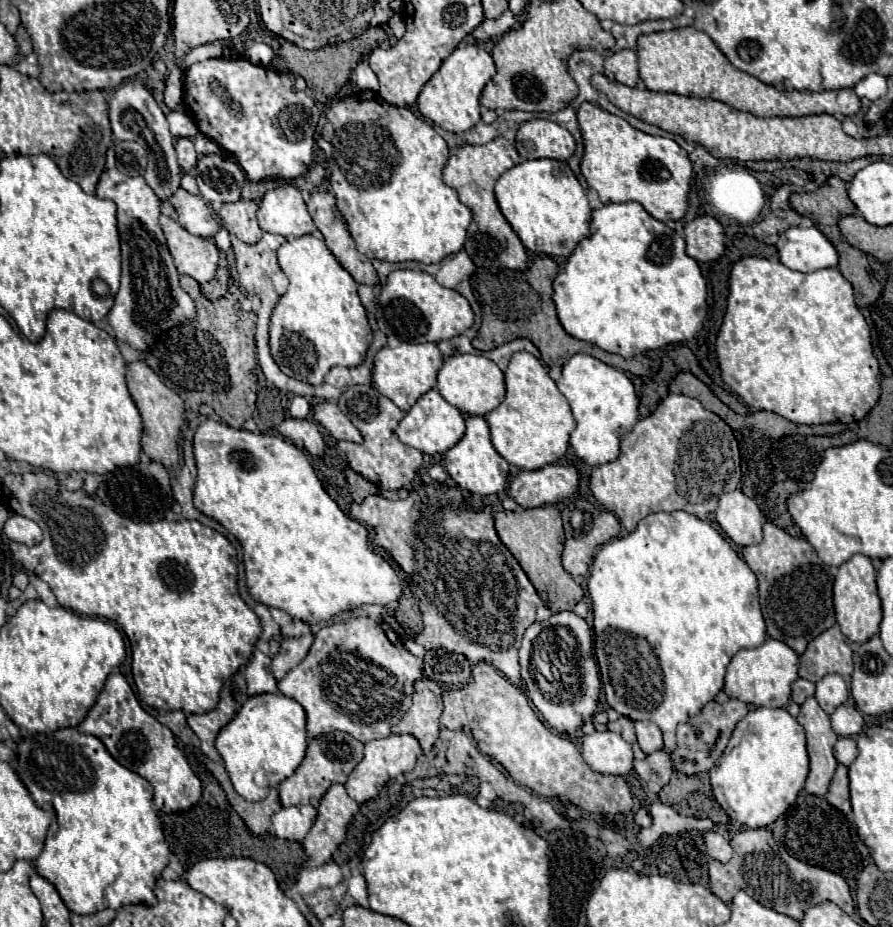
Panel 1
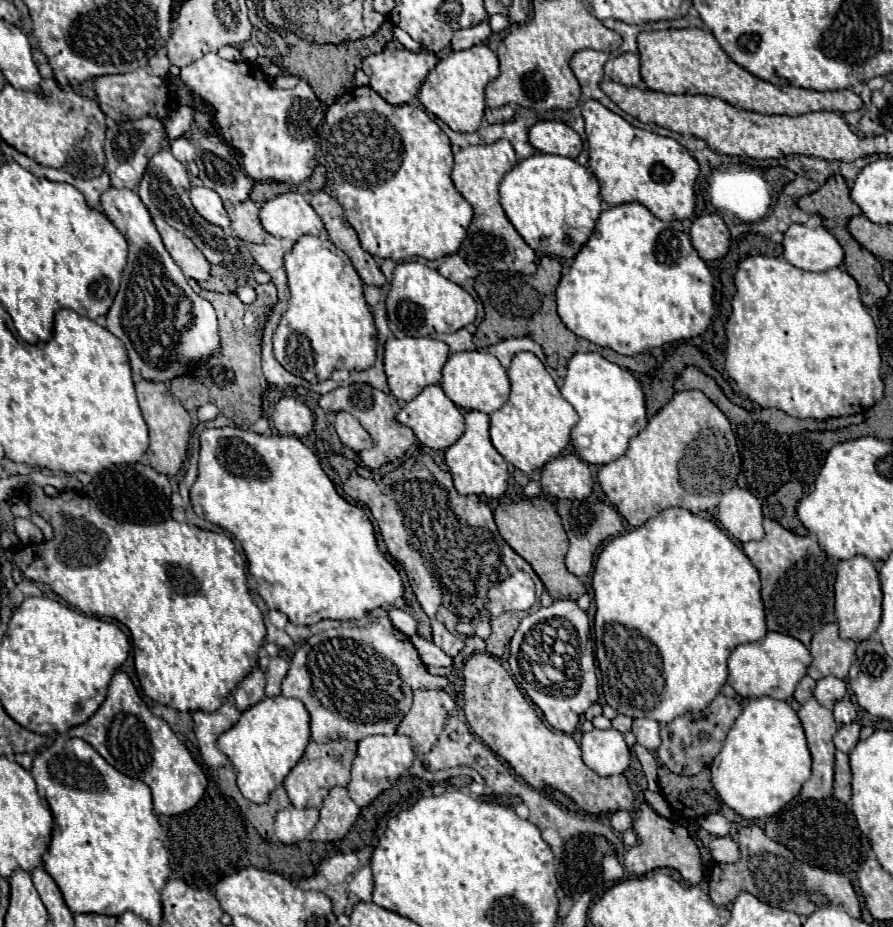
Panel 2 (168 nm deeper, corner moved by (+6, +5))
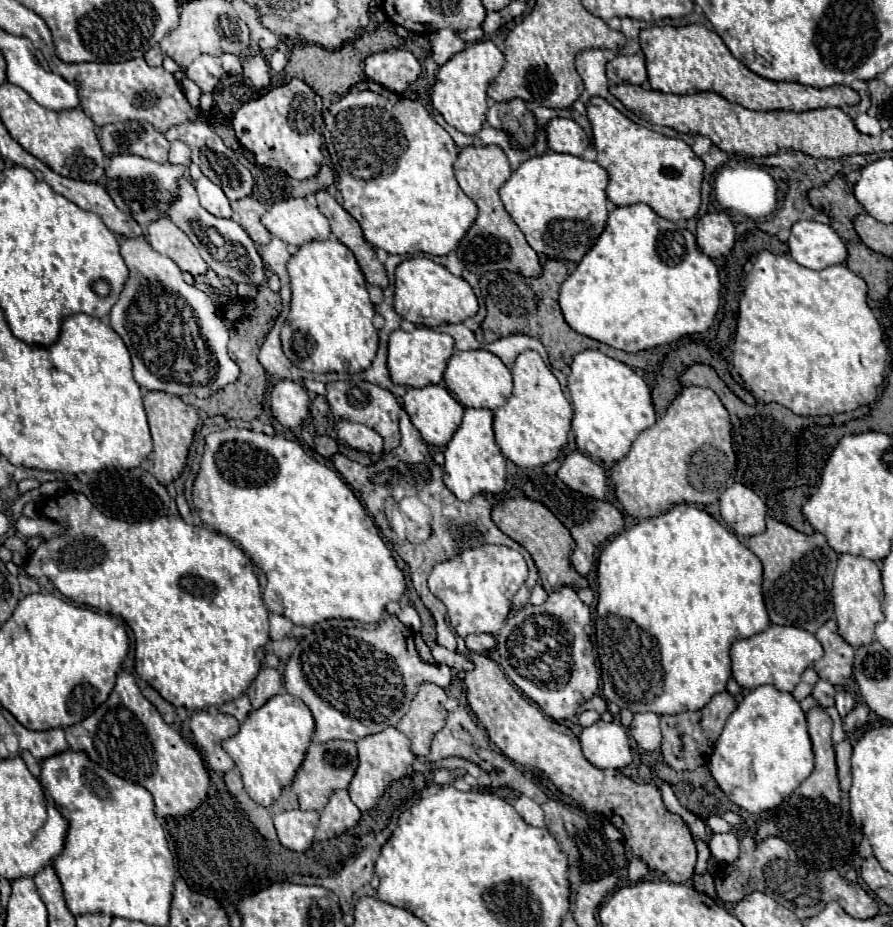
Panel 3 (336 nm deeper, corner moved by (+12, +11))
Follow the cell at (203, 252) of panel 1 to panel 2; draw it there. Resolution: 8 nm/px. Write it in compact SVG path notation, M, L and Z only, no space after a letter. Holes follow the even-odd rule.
M156 216L154 218L156 228L160 230L160 236L164 240L164 246L168 246L168 252L172 254L174 262L180 266L180 270L194 280L208 280L210 278L210 262L206 260L206 256L194 246L194 242L180 234L178 230L172 230L172 226L168 226L164 222L164 218Z

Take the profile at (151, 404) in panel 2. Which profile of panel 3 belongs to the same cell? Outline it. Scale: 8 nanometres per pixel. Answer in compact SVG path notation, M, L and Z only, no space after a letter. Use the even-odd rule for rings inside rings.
M146 392L144 394L144 408L148 414L148 424L150 424L150 432L152 432L152 440L154 440L154 450L146 460L148 472L160 484L170 484L172 480L180 478L180 474L186 466L188 450L194 440L194 428L200 422L198 408L188 406L182 402L182 398L170 396L166 392Z

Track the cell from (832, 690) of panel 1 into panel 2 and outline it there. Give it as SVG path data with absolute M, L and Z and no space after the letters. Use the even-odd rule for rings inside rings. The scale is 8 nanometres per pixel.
M826 676L820 678L816 682L816 690L814 690L814 698L820 702L820 706L832 710L834 704L838 700L842 700L842 696L846 694L846 682L836 678L836 676Z

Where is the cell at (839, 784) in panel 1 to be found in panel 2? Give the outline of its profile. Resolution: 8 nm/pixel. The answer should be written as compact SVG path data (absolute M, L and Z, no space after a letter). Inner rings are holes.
M836 752L836 764L834 764L834 798L840 802L850 800L850 764L848 756L844 752Z

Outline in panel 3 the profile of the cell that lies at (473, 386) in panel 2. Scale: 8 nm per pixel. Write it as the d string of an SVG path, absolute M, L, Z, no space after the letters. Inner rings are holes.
M468 350L468 352L454 352L448 362L444 384L448 390L464 404L466 408L488 408L496 410L506 404L512 394L512 376L506 364L492 352L486 350Z

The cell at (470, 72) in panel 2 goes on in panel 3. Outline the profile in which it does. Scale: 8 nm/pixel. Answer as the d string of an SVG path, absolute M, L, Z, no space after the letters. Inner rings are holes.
M480 40L468 44L462 52L458 52L454 58L450 58L444 66L440 66L436 84L430 88L430 100L434 108L444 116L444 120L460 130L462 134L478 134L482 128L482 122L486 120L488 112L488 86L490 82L500 74L506 60L504 54L490 42Z

